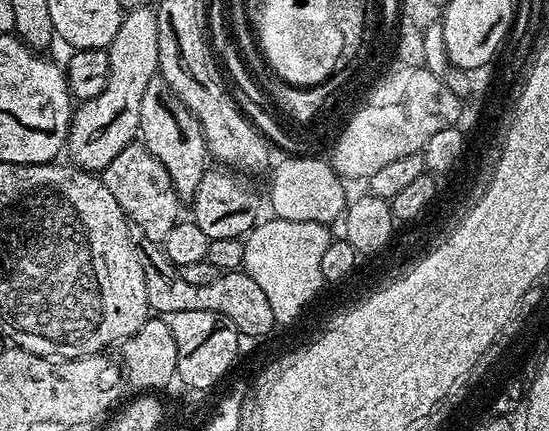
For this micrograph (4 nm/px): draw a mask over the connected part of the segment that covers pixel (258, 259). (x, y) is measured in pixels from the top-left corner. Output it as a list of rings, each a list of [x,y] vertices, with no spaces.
[[[272,217],[260,221],[244,239],[243,270],[258,283],[270,303],[274,323],[289,326],[324,287],[322,262],[333,234],[326,223]]]

